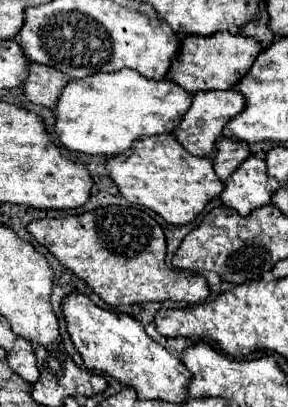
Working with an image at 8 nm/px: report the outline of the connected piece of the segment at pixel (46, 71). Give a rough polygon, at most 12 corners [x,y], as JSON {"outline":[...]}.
{"outline":[[28,62],[24,94],[52,108],[70,78]]}

